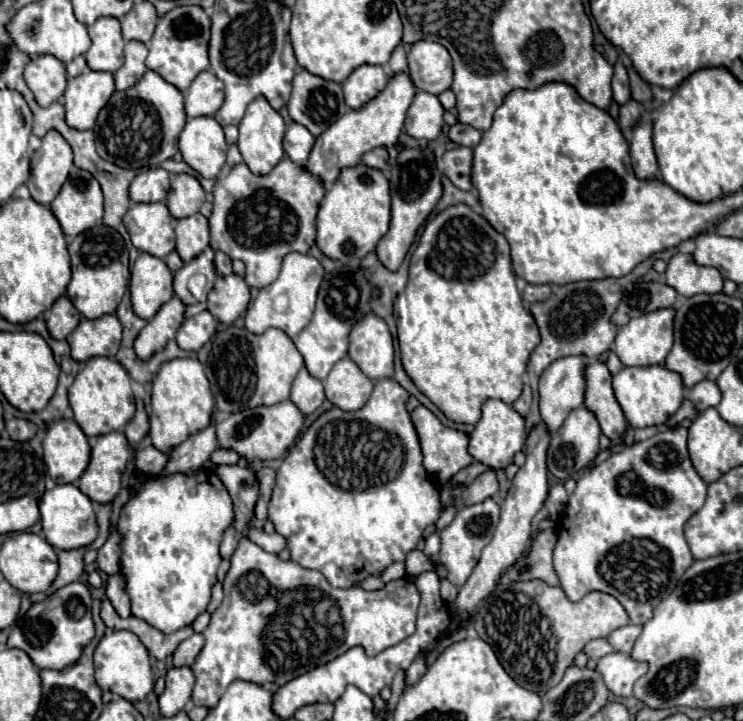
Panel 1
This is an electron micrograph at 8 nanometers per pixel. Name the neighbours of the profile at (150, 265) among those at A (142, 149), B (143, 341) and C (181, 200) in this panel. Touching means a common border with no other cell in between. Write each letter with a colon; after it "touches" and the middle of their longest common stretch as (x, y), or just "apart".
A: apart
B: touches (160, 307)
C: apart

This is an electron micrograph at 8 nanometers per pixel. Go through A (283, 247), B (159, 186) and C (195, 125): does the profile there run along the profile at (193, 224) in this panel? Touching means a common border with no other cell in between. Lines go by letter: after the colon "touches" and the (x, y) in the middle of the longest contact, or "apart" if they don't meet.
A: touches (209, 231)
B: apart
C: apart

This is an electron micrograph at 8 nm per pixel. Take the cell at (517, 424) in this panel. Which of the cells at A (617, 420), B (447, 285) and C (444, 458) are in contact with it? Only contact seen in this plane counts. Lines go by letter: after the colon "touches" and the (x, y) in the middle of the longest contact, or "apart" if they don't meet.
A: apart
B: touches (489, 399)
C: touches (468, 450)

